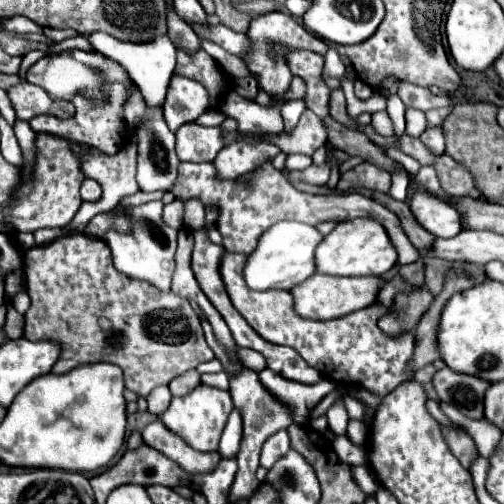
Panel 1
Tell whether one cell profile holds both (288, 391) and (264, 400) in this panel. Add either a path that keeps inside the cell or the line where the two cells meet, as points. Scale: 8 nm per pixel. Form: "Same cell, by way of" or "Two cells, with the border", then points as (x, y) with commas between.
Two cells, with the border (258, 373), (261, 382), (278, 399), (281, 399), (281, 402), (288, 403), (292, 407), (294, 410), (294, 423)

